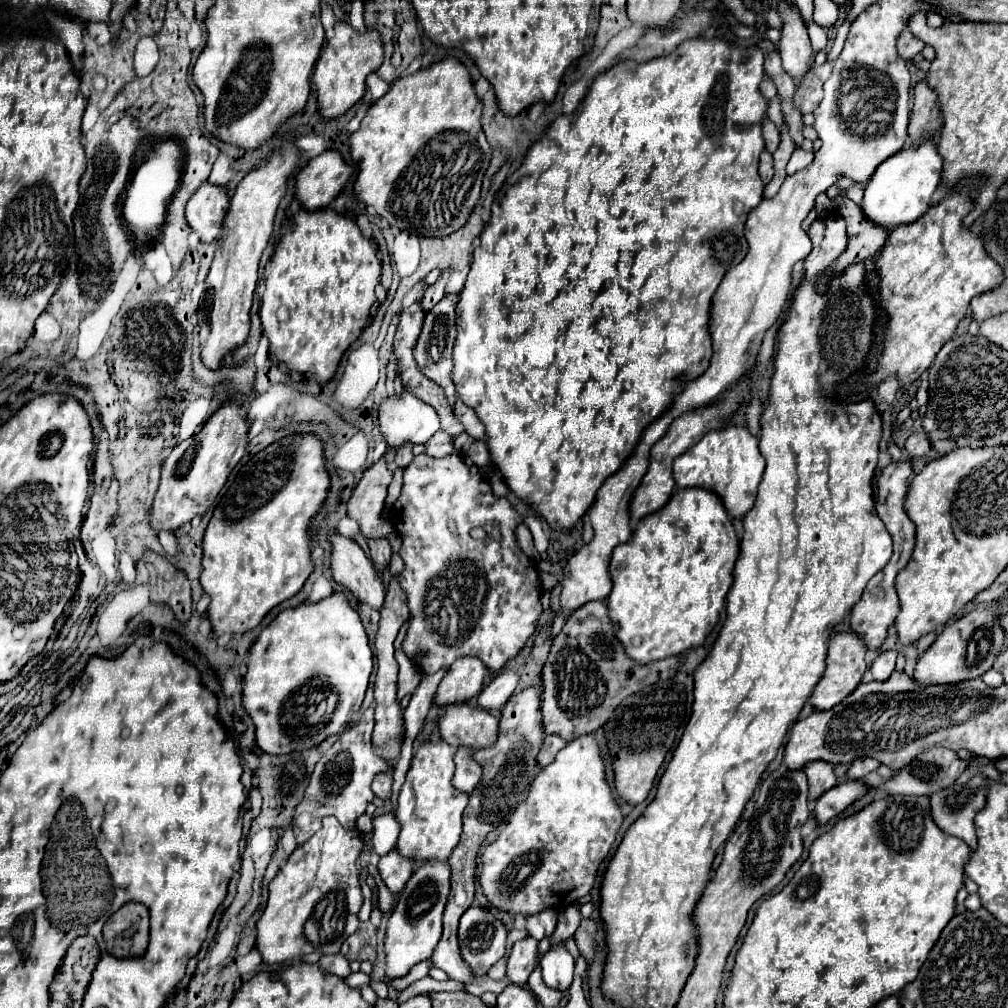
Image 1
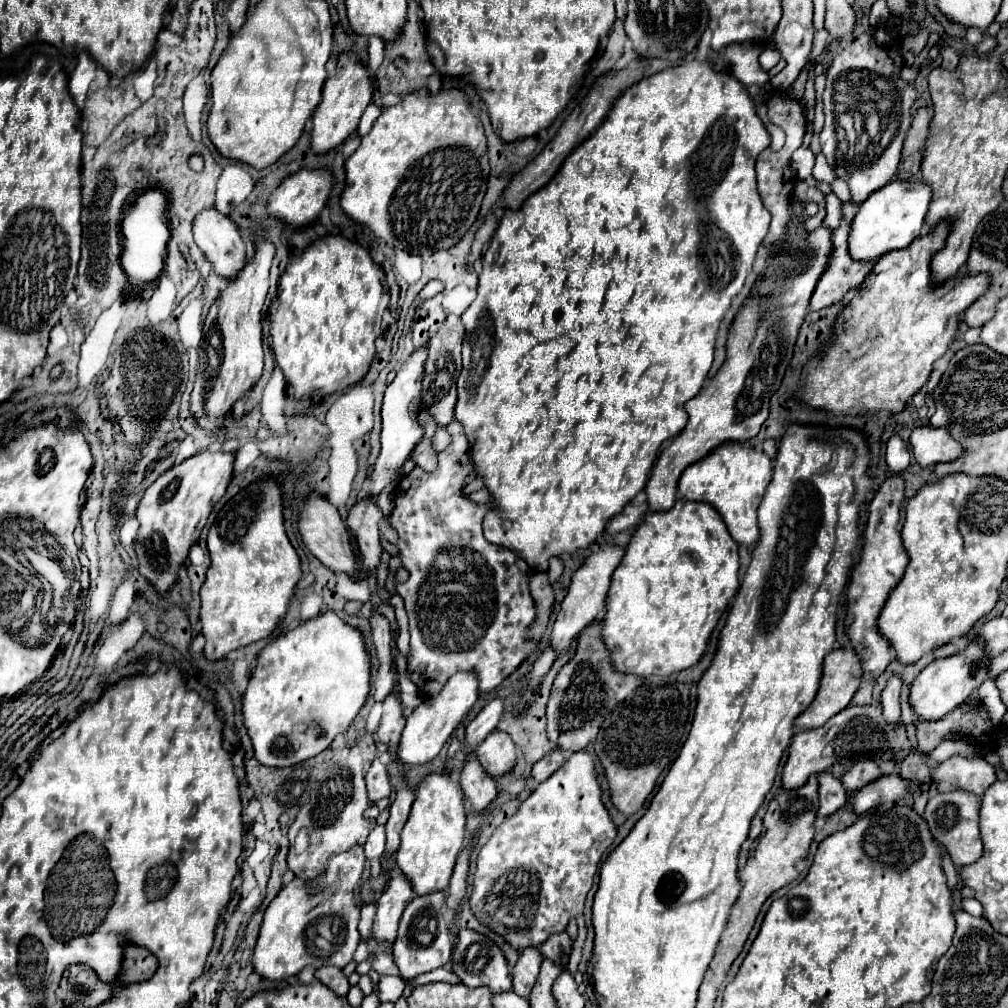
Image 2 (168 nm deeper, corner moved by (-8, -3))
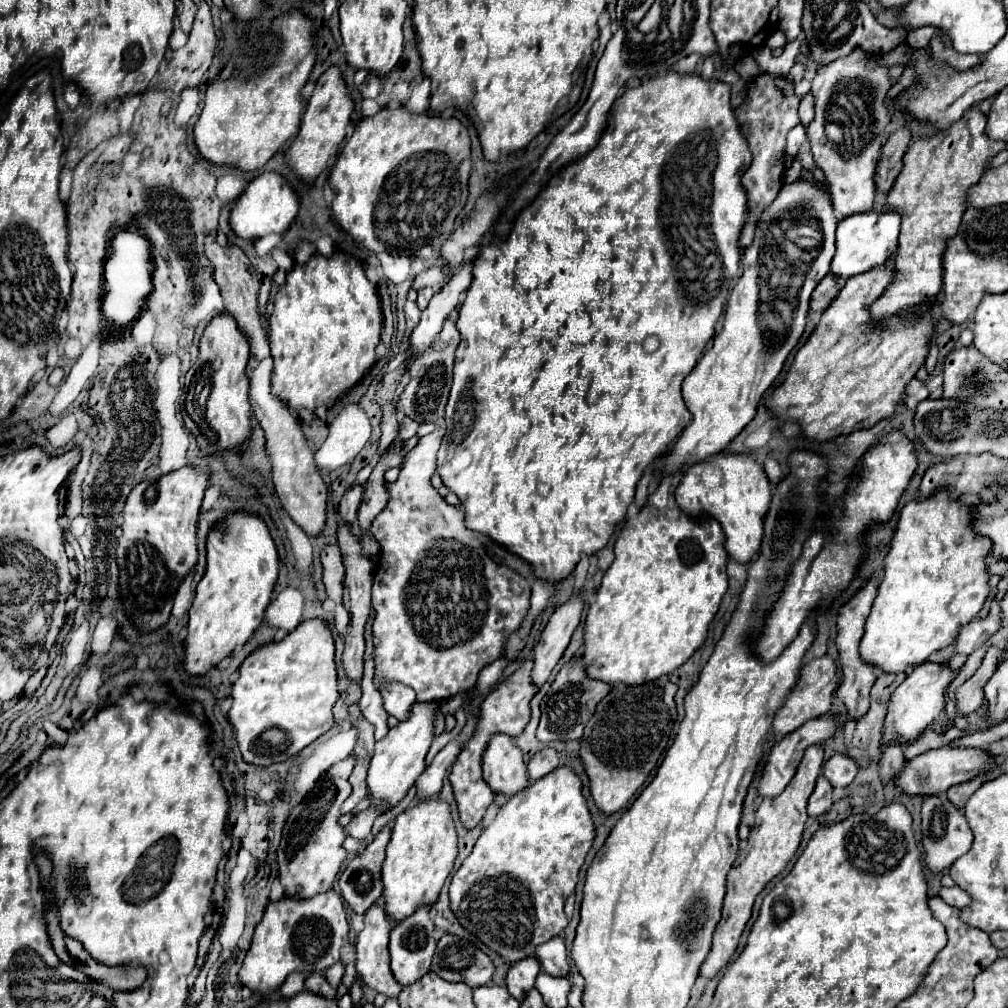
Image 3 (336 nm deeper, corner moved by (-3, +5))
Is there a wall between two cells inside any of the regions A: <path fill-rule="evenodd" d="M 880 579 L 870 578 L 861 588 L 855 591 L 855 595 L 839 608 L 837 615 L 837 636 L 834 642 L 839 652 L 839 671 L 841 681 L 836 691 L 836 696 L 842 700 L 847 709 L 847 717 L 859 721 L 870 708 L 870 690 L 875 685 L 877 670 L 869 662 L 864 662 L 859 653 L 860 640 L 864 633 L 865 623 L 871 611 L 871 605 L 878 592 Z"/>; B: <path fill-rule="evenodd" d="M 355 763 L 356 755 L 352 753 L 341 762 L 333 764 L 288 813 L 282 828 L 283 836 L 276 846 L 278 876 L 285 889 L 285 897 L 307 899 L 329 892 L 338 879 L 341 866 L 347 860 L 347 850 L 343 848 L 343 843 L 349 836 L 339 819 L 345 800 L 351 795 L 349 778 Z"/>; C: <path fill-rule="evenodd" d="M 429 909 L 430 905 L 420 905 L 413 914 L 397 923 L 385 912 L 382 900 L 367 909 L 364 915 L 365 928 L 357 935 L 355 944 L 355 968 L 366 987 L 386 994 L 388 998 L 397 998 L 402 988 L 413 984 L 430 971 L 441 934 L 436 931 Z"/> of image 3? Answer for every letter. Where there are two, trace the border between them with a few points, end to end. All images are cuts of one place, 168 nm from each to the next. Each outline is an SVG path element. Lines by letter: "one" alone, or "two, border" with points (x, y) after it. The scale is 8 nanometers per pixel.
A: one
B: one
C: two, border (394, 923), (388, 934), (387, 942), (389, 967), (394, 977), (404, 986)

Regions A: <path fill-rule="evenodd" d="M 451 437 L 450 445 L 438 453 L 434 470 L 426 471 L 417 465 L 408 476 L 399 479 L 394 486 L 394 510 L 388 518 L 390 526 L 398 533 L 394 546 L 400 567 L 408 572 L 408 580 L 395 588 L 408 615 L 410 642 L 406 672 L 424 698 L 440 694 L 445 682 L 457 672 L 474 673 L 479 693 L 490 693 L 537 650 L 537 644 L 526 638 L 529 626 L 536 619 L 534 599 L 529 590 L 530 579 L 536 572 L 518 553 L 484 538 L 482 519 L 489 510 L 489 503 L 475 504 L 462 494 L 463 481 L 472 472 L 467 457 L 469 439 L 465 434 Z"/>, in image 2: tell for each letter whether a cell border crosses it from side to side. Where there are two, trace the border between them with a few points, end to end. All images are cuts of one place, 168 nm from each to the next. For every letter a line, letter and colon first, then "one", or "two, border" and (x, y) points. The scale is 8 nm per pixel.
A: one

